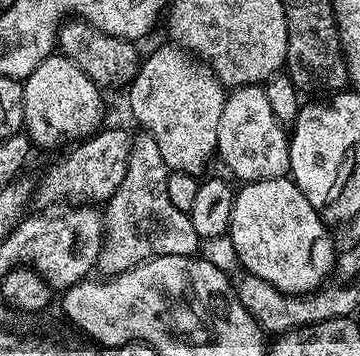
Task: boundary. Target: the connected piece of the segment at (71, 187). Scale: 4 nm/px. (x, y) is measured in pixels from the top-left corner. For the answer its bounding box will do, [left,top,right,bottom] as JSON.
[36,128,132,206]

